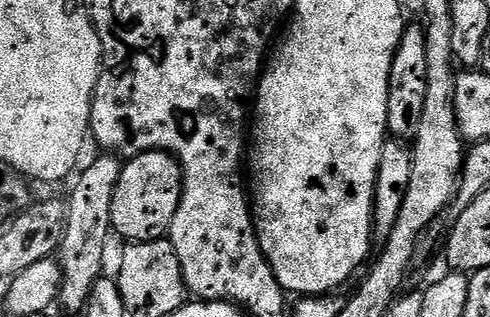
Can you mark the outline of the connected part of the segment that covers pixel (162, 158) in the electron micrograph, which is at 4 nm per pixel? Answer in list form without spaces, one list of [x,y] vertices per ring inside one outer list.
[[[144,152],[122,167],[112,199],[114,233],[132,243],[164,239],[182,198],[181,165],[168,152]]]

